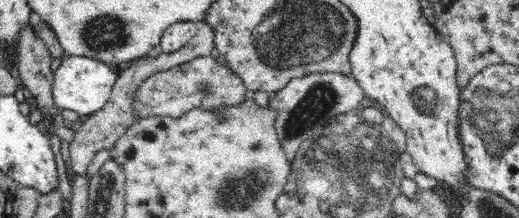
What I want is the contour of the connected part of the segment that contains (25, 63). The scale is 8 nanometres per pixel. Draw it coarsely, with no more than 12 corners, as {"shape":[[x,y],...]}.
{"shape":[[26,25],[16,73],[42,115],[42,132],[55,138],[50,51]]}

